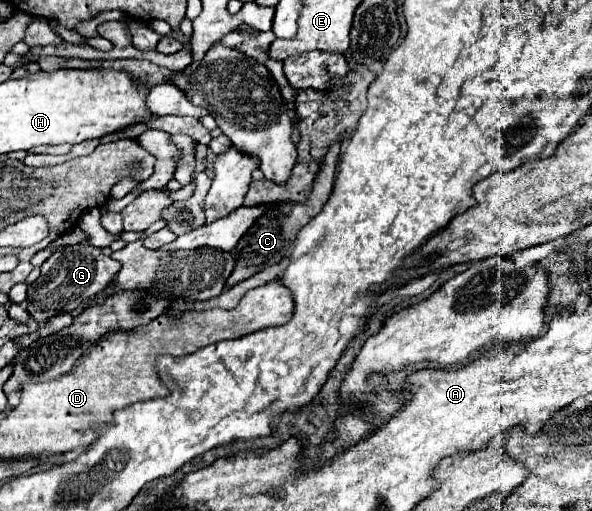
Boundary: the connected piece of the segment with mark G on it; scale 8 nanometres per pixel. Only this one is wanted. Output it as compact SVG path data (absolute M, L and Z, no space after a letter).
M87 242L65 246L45 260L45 264L41 266L39 278L29 286L27 296L31 302L27 302L27 312L39 324L57 314L71 312L79 308L83 302L87 302L89 298L93 298L95 294L99 294L101 290L105 290L107 284L117 276L119 268L121 268L121 262L113 260L111 256L105 256L99 248Z

